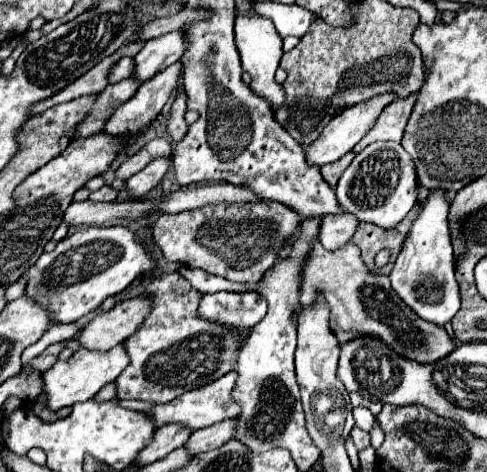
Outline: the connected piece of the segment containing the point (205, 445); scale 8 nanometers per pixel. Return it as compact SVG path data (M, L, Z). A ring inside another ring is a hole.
M226 420L226 422L218 422L218 426L208 426L194 432L184 444L184 448L188 450L190 456L196 456L196 454L220 448L232 436L234 436L234 420Z

